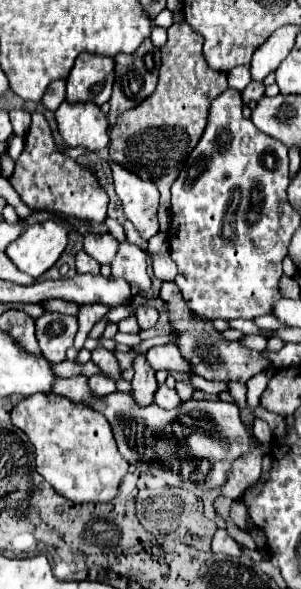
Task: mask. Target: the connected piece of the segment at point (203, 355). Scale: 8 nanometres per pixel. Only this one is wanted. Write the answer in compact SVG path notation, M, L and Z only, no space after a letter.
M163 282L159 298L165 300L167 312L173 314L173 316L169 316L169 322L177 334L175 344L181 350L181 356L191 364L191 374L201 376L205 380L215 380L215 382L229 382L229 380L231 382L247 382L251 376L265 372L271 366L271 360L267 360L261 352L245 348L239 340L225 340L209 318L177 316L179 312L187 310L187 304L175 282Z

